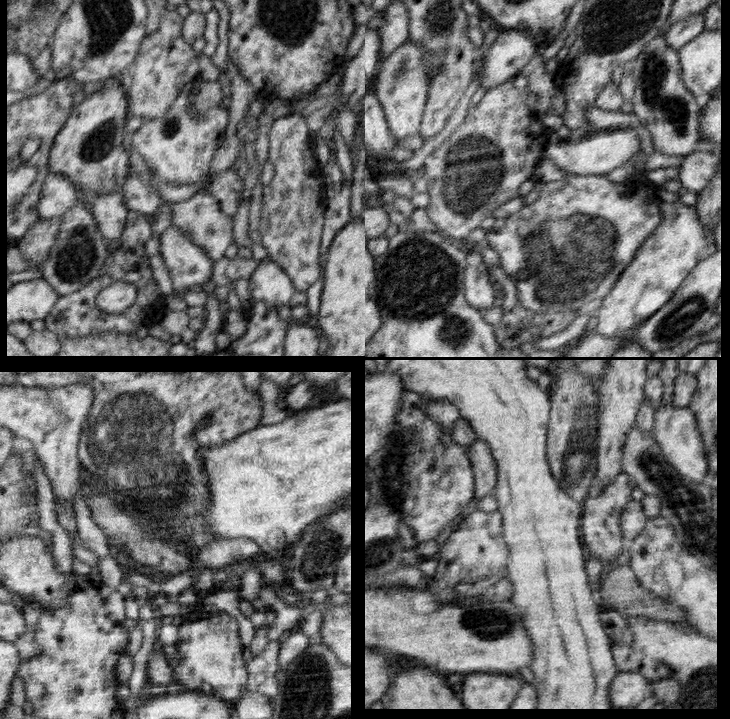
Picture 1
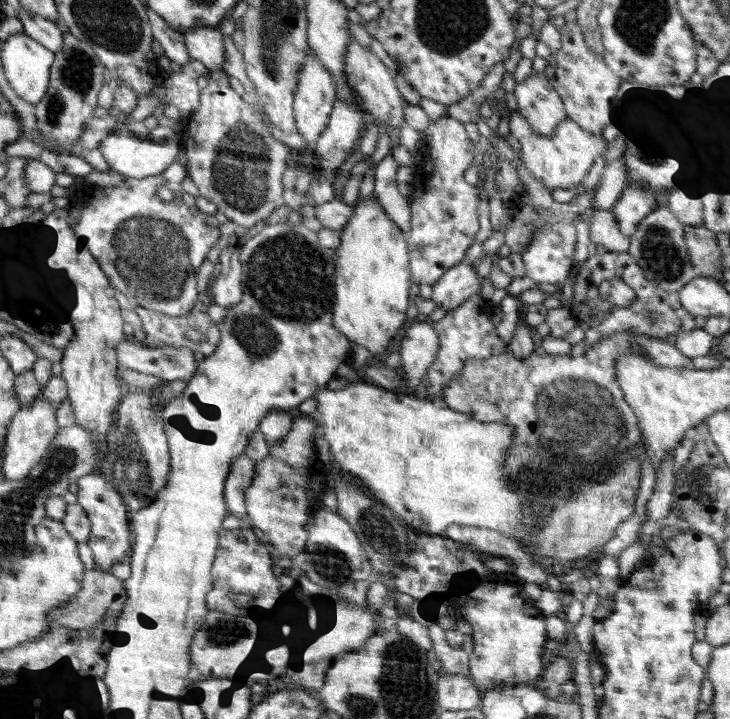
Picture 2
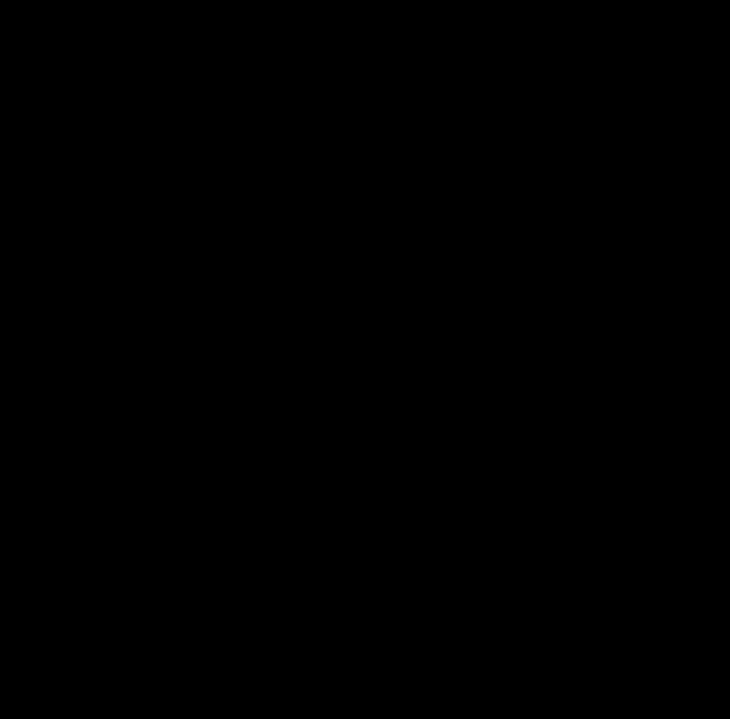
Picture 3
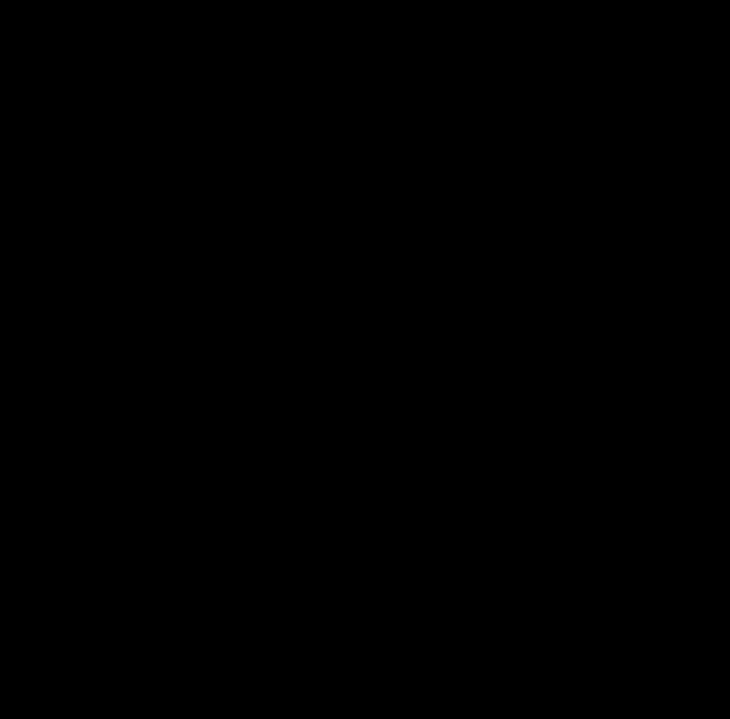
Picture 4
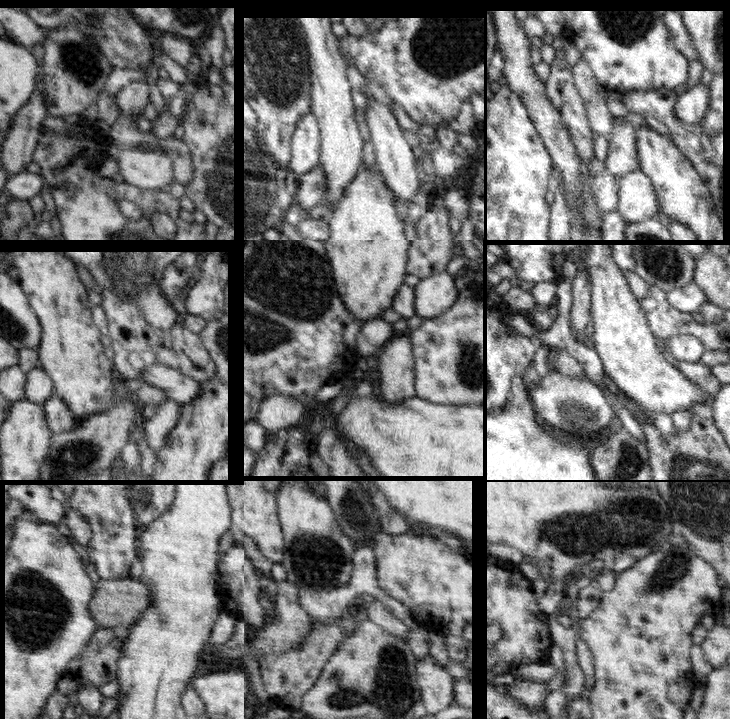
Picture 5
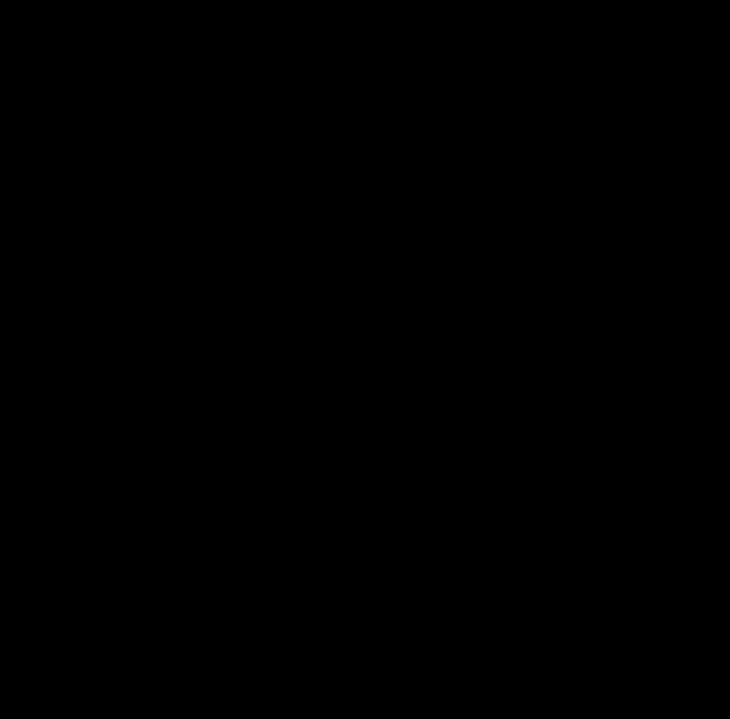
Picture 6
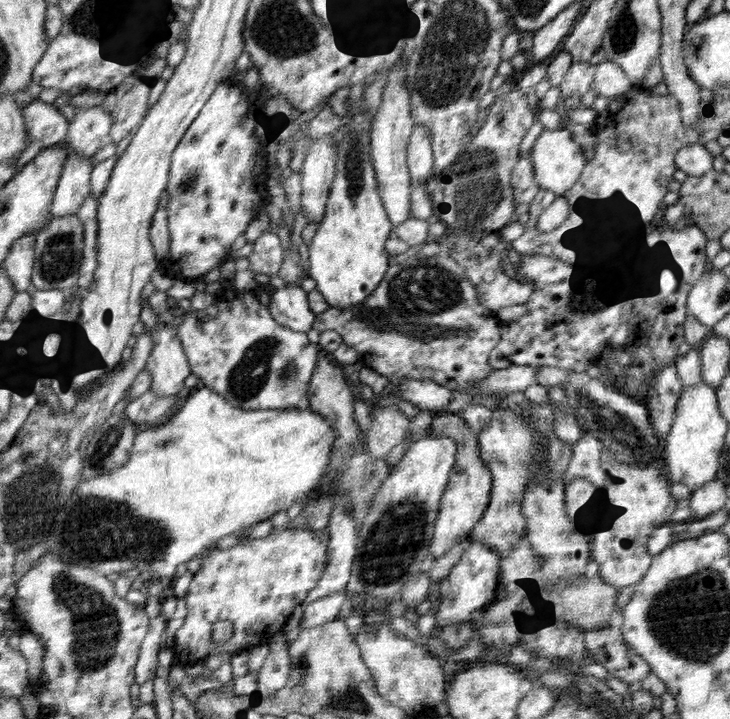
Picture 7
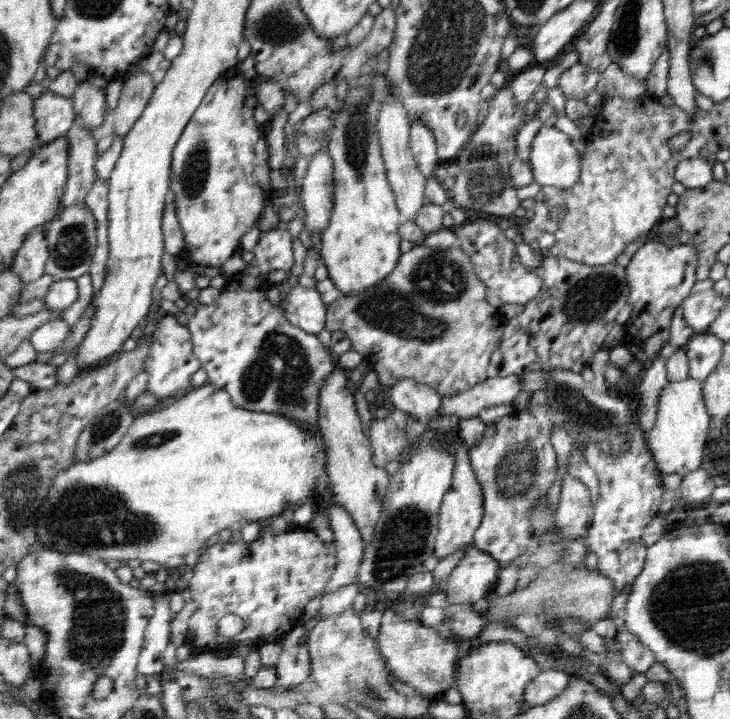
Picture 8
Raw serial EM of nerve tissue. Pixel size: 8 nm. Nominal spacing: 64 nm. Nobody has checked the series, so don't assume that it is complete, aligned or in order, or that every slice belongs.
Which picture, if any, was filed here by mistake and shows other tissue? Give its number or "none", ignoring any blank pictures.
none

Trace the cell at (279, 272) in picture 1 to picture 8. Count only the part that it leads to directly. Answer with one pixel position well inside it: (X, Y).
(302, 307)

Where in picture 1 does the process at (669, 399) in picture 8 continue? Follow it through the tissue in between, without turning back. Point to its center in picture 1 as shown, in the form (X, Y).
(674, 430)

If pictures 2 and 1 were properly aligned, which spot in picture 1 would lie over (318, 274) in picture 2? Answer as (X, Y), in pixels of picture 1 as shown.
(390, 278)

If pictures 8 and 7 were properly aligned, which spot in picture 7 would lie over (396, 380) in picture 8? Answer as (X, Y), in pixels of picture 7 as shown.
(391, 373)

